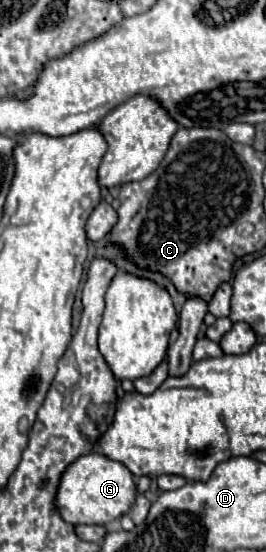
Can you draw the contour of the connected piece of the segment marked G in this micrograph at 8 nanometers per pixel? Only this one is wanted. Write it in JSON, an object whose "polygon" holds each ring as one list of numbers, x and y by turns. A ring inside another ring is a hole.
{"polygon":[[89,453,69,463,67,469,63,471,59,491,55,497,55,507,59,507,63,521,71,525,79,523,105,525,127,513,133,507,135,495,137,495,135,481,131,471,127,471,127,467,107,459,101,453]]}

